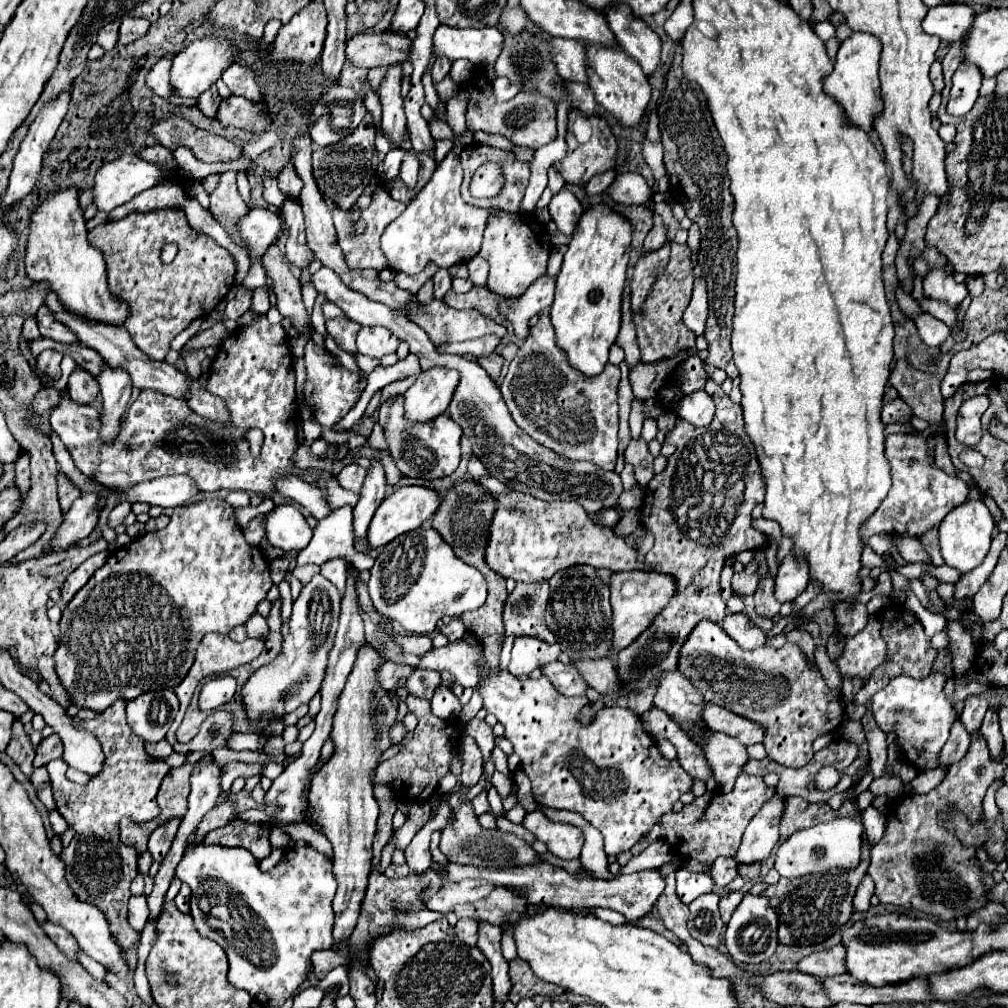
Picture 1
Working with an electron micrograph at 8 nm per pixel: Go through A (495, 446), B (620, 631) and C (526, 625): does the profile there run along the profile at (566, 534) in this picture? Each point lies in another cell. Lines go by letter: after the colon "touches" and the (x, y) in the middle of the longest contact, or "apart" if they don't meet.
A: touches (552, 500)
B: touches (629, 571)
C: touches (532, 582)

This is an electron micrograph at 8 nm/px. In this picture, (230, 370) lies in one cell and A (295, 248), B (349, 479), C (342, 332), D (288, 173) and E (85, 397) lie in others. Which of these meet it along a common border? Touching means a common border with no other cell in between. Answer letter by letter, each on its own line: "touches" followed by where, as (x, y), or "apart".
A: apart
B: touches (346, 488)
C: apart
D: apart
E: touches (77, 403)

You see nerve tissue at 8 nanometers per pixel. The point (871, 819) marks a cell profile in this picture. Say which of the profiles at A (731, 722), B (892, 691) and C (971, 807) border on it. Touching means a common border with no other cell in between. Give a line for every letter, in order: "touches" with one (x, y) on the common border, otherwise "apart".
A: apart
B: apart
C: touches (883, 832)

